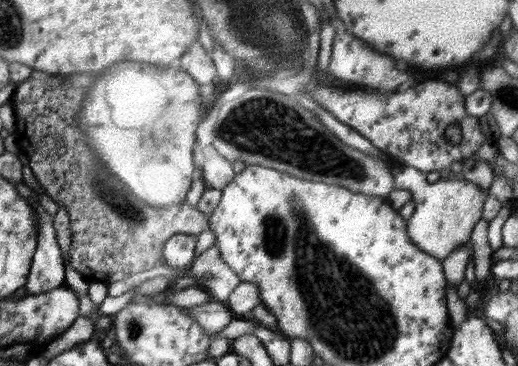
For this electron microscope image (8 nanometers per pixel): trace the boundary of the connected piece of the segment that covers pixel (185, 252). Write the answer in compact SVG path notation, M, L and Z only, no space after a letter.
M174 234L164 242L163 261L177 272L185 271L195 258L195 243L198 235Z

